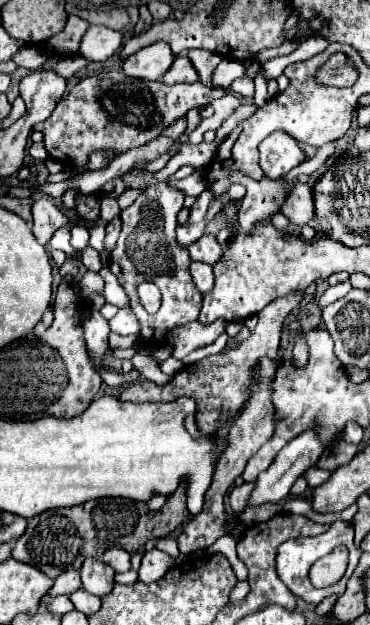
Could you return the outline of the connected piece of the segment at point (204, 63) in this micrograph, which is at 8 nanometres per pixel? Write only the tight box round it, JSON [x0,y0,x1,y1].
[186,50,220,86]

